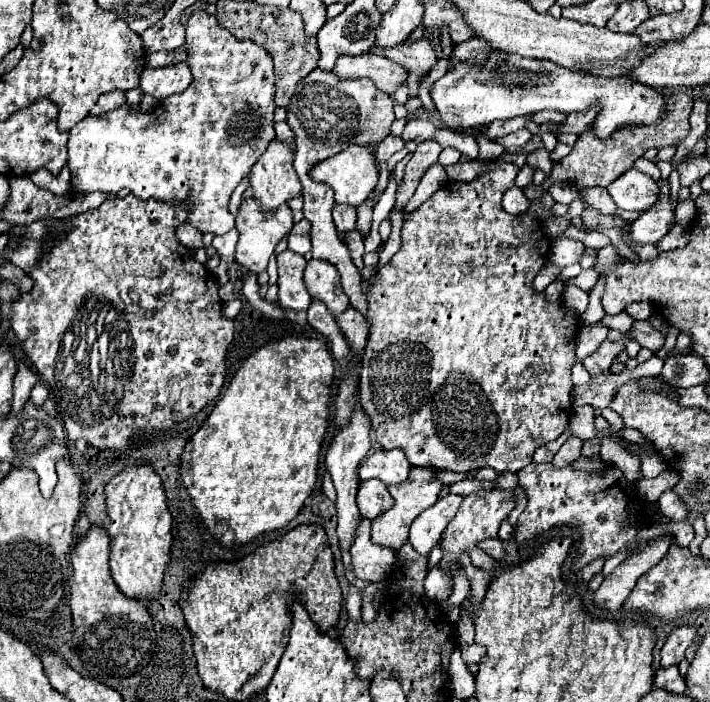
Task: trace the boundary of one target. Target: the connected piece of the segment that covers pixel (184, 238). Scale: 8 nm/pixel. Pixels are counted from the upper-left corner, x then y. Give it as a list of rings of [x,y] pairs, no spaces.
[[[189,223],[179,226],[176,230],[176,236],[181,244],[190,249],[204,247],[203,234]]]

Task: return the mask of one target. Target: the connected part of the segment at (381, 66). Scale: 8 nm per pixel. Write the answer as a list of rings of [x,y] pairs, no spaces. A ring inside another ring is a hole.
[[[359,54],[337,58],[331,74],[337,78],[371,78],[383,92],[393,94],[401,82],[407,80],[407,70],[379,54]]]

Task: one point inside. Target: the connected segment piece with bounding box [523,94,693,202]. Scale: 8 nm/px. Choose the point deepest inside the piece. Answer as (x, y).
(592, 162)

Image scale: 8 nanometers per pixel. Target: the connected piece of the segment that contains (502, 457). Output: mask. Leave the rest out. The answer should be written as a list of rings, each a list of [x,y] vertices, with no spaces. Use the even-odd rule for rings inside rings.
[[[495,164],[483,176],[471,182],[449,182],[437,190],[429,200],[425,200],[417,210],[407,214],[401,230],[401,250],[371,278],[373,286],[369,290],[369,342],[363,354],[363,370],[359,380],[359,404],[363,412],[371,418],[371,428],[381,448],[399,448],[407,454],[411,466],[429,466],[433,470],[451,470],[451,472],[469,472],[473,468],[491,466],[497,472],[519,472],[523,466],[533,462],[537,448],[559,438],[569,426],[569,412],[565,406],[571,406],[571,368],[575,364],[575,336],[577,336],[577,316],[563,306],[563,302],[547,304],[543,294],[533,292],[531,282],[537,272],[547,262],[551,248],[549,238],[545,236],[541,222],[533,220],[529,214],[507,214],[501,206],[503,194],[515,184],[519,166],[515,164]]]

